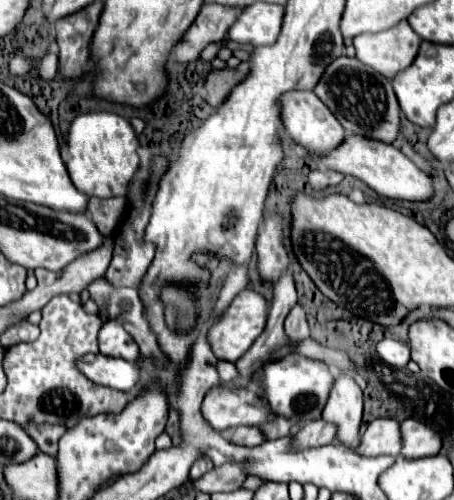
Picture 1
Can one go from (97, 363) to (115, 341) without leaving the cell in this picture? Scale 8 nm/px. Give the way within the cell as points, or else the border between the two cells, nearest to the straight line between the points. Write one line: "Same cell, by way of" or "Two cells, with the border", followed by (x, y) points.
Two cells, with the border (99, 353), (105, 354), (105, 356), (112, 356), (113, 358), (122, 358), (123, 360), (128, 360), (129, 362), (137, 363)

